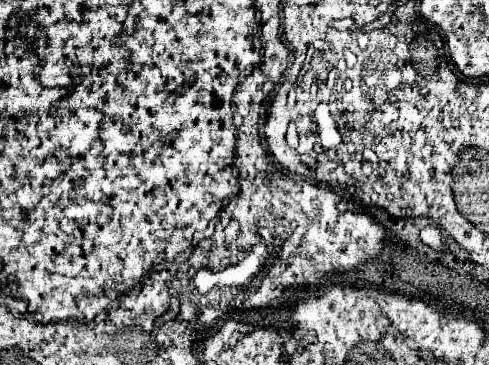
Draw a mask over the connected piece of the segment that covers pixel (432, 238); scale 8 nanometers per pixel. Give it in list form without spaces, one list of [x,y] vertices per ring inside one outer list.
[[[427,225],[421,230],[420,240],[422,240],[426,246],[430,246],[432,250],[436,250],[436,252],[446,250],[446,248],[442,246],[442,236],[440,236],[440,230],[438,230],[438,228],[434,225]]]

